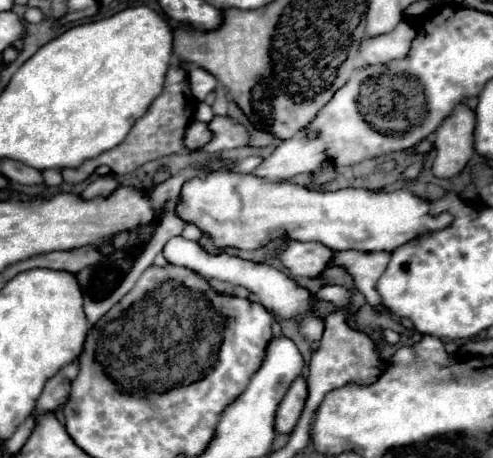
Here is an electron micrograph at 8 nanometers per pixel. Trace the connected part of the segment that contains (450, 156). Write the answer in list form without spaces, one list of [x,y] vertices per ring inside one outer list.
[[[457,104],[455,112],[435,130],[435,162],[433,174],[439,178],[453,178],[473,156],[475,110],[467,104]]]

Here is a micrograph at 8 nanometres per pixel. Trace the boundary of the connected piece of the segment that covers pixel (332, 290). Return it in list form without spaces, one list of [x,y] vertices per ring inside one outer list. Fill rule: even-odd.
[[[323,286],[321,292],[317,294],[317,298],[333,302],[337,308],[349,306],[349,302],[351,302],[351,294],[343,286]]]

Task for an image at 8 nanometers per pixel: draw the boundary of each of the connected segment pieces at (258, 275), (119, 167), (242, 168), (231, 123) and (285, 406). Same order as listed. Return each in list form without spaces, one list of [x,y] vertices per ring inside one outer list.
[[[173,236],[165,244],[165,248],[163,248],[163,256],[165,256],[165,260],[169,264],[191,268],[191,270],[195,270],[197,274],[201,274],[205,278],[217,278],[217,280],[223,280],[223,282],[229,282],[229,284],[237,284],[237,286],[247,288],[251,294],[257,296],[257,300],[267,310],[271,310],[273,314],[277,314],[283,320],[293,320],[297,324],[297,328],[299,328],[299,334],[311,344],[311,350],[317,350],[319,348],[325,324],[323,324],[323,318],[319,318],[315,314],[315,298],[313,298],[313,294],[305,286],[299,286],[293,278],[289,278],[287,274],[283,274],[281,270],[273,268],[271,264],[243,260],[243,258],[233,256],[233,254],[227,254],[227,252],[209,254],[199,242],[187,240],[183,236]]]
[[[171,66],[167,70],[167,76],[165,76],[163,92],[151,102],[147,112],[133,124],[133,128],[127,134],[127,138],[119,146],[103,152],[101,156],[97,156],[93,160],[87,160],[79,168],[65,168],[65,170],[61,170],[63,180],[67,184],[79,184],[79,182],[87,180],[101,164],[111,166],[111,170],[115,174],[127,174],[127,172],[133,172],[139,166],[143,166],[145,162],[155,160],[159,156],[191,152],[191,150],[187,150],[183,146],[183,132],[185,132],[187,124],[189,124],[189,118],[193,118],[193,110],[195,110],[195,100],[189,94],[189,76],[187,76],[185,70],[181,70],[181,66]]]
[[[250,156],[244,161],[233,167],[232,170],[237,173],[247,174],[253,172],[253,170],[261,164],[263,158],[260,156]]]
[[[215,116],[209,122],[209,128],[215,132],[215,136],[205,148],[201,148],[201,152],[215,154],[221,150],[241,148],[241,146],[247,146],[251,140],[247,128],[243,124],[239,124],[237,120],[233,120],[231,116]]]
[[[297,376],[291,384],[291,388],[287,390],[285,398],[281,400],[279,404],[279,410],[277,410],[277,418],[275,418],[275,424],[277,424],[277,432],[281,434],[289,434],[299,416],[301,416],[301,410],[305,406],[305,400],[307,400],[307,382],[303,376]]]

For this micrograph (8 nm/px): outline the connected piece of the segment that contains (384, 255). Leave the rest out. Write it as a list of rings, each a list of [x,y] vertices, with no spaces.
[[[345,250],[345,252],[335,252],[331,264],[341,264],[345,266],[353,280],[355,286],[361,290],[361,294],[365,296],[365,300],[375,306],[377,310],[383,308],[381,298],[375,290],[377,278],[383,274],[387,262],[389,262],[389,252],[357,252],[357,250]]]

